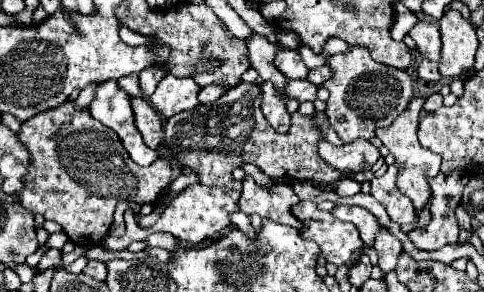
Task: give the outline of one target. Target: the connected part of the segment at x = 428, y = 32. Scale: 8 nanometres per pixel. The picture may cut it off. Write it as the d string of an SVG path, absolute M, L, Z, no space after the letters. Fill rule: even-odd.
M420 20L408 34L414 38L414 42L416 42L416 46L418 46L420 54L424 58L440 62L440 46L442 46L442 42L440 42L438 24Z

